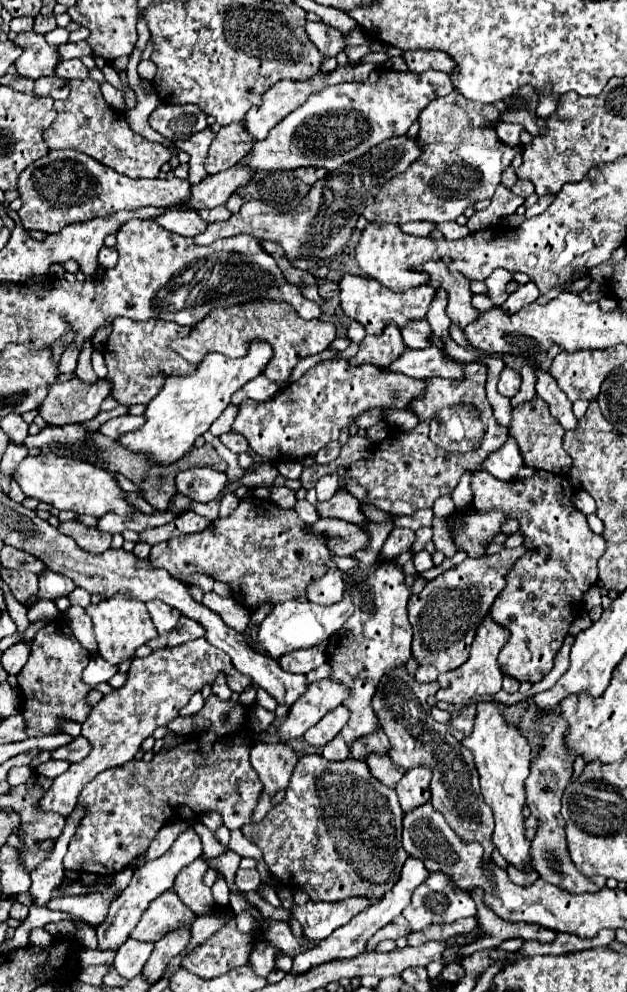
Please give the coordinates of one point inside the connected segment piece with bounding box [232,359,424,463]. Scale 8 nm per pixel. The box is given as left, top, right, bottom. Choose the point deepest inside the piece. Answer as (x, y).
(300, 419)

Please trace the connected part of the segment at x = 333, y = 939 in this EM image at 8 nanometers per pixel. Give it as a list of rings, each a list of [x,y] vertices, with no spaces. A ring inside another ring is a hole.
[[[412,857],[406,859],[404,863],[404,869],[402,869],[402,875],[400,875],[400,881],[394,885],[392,891],[388,891],[384,895],[384,899],[380,903],[374,903],[370,905],[368,909],[364,909],[362,913],[358,913],[348,925],[336,929],[330,937],[326,937],[324,941],[320,941],[314,949],[306,951],[306,953],[300,953],[294,957],[294,967],[292,967],[292,973],[294,975],[300,975],[300,973],[306,973],[310,967],[316,967],[316,965],[322,965],[322,963],[328,963],[328,961],[336,961],[336,959],[348,959],[348,957],[358,957],[364,949],[366,949],[366,943],[368,943],[368,937],[372,937],[378,929],[382,929],[384,925],[388,925],[394,917],[398,917],[402,913],[402,909],[410,903],[410,897],[412,897],[412,891],[428,877],[428,869],[424,867],[422,861],[416,861]]]

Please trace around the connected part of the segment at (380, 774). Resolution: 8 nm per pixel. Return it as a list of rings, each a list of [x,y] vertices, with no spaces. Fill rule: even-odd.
[[[368,755],[364,759],[370,767],[370,773],[382,783],[382,785],[388,785],[388,787],[396,787],[396,783],[406,775],[408,769],[398,769],[396,765],[392,765],[392,759],[388,755]]]

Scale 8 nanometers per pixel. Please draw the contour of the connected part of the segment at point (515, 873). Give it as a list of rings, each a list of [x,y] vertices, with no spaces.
[[[508,865],[506,867],[506,873],[508,877],[514,881],[514,883],[520,883],[520,885],[528,885],[536,879],[536,873],[534,871],[518,871],[514,865]]]

